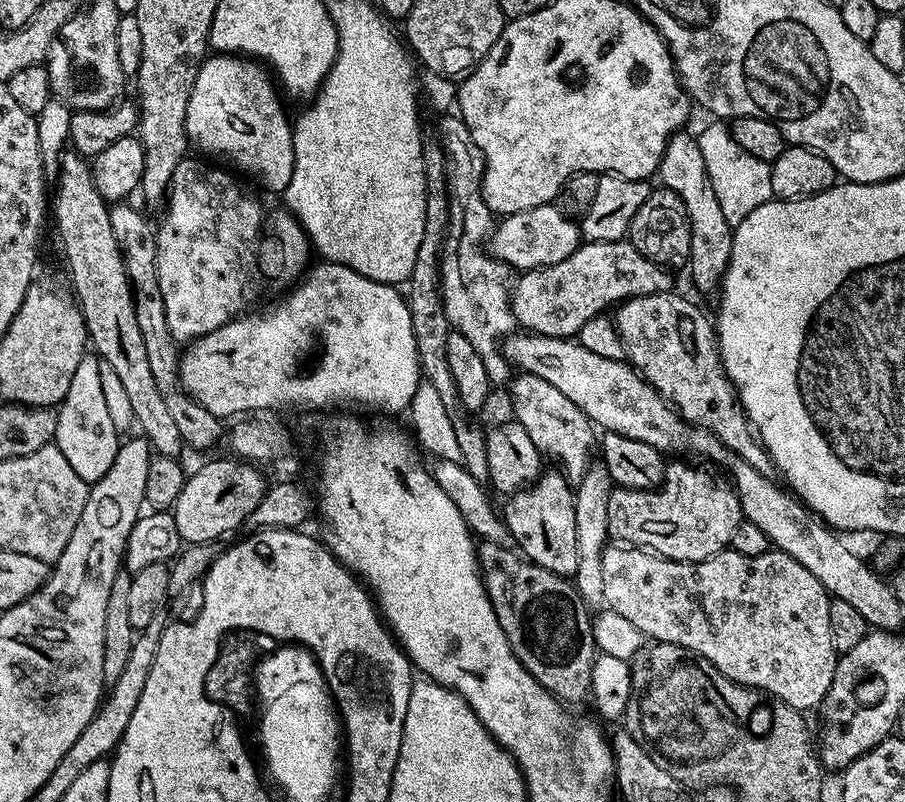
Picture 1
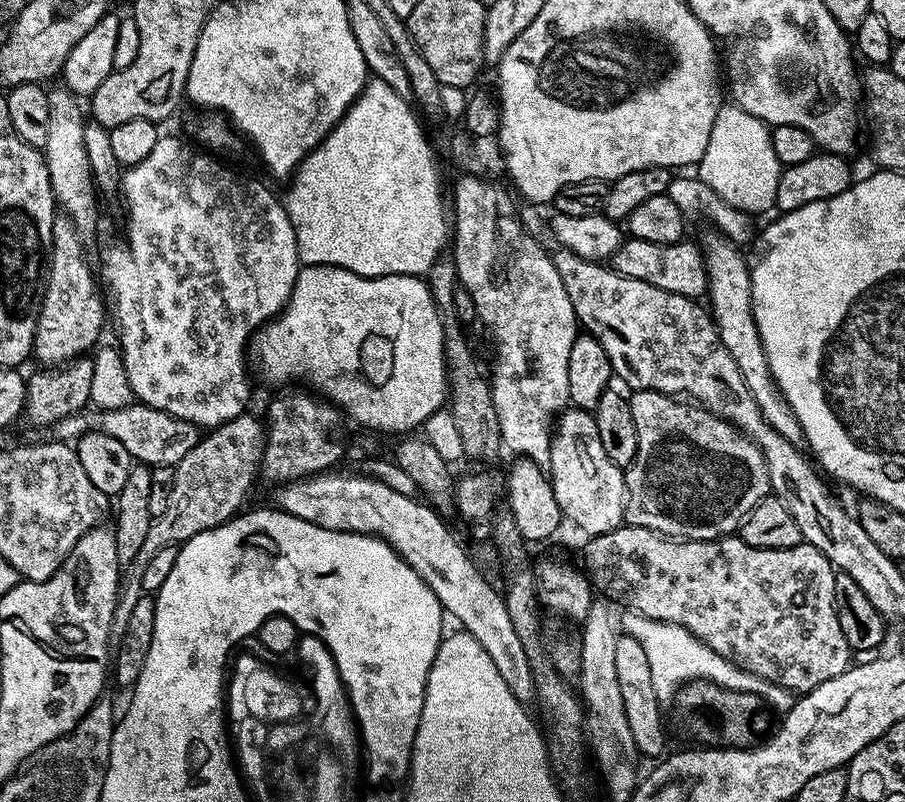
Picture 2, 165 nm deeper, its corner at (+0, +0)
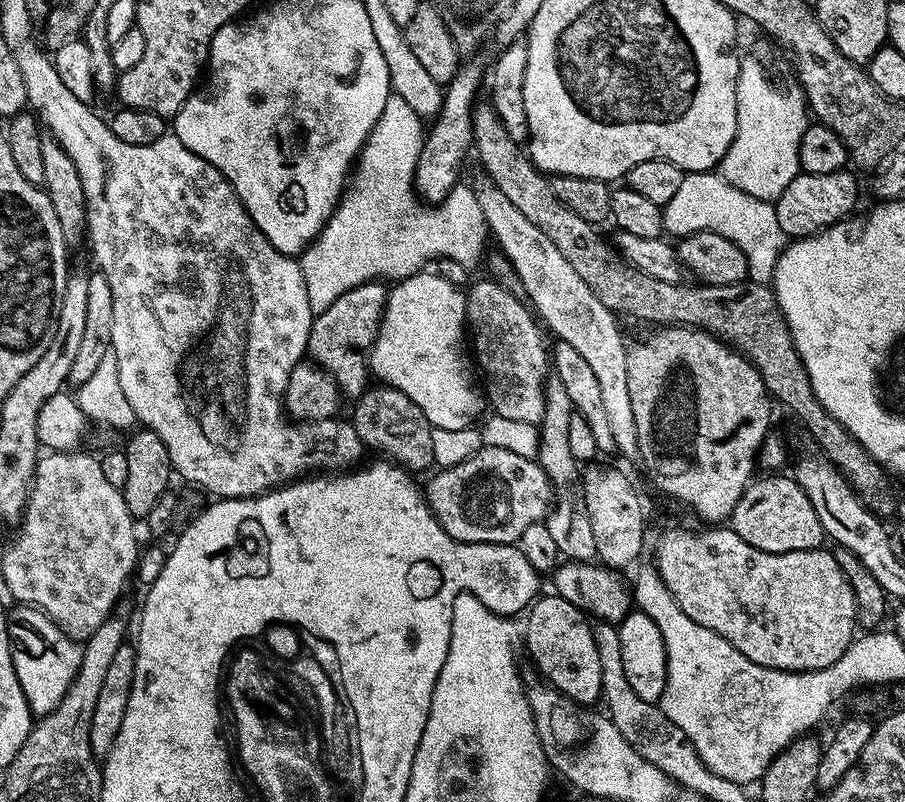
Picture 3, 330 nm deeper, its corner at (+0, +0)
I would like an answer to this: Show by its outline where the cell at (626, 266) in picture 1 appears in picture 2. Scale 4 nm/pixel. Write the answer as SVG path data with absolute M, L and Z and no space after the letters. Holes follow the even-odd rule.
M628 238L612 256L610 266L623 276L638 278L638 282L650 282L650 286L658 286L658 290L700 298L708 291L704 253L700 251L699 243L692 241L691 244L690 240L685 238L676 244L655 244Z

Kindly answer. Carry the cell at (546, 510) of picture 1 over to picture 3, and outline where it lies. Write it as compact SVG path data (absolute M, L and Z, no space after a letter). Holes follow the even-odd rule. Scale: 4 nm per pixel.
M549 594L549 596L541 595L539 598L532 601L530 605L530 611L527 613L528 616L528 625L525 626L525 628L522 628L522 644L524 647L524 644L526 647L528 647L528 656L530 659L533 660L534 663L536 663L536 668L541 677L547 683L554 685L559 692L562 694L566 694L570 699L577 700L580 704L583 704L585 706L592 706L595 705L595 700L599 701L602 696L602 666L600 665L600 659L598 658L598 646L594 642L594 634L592 633L594 624L591 619L580 609L578 606L574 606L571 604L570 601L568 601L566 598L562 598L561 596L555 595L555 594Z

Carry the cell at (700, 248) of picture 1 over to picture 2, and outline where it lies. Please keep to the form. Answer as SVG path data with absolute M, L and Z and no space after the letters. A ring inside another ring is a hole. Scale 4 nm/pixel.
M707 231L698 237L698 243L700 251L704 253L704 265L706 266L706 278L708 279L706 301L708 300L709 305L707 304L707 307L710 309L712 321L716 323L716 329L720 335L722 346L726 346L726 350L730 350L730 358L734 358L734 366L738 366L738 374L742 374L742 378L746 382L746 390L750 390L754 402L758 402L758 410L762 410L762 418L766 418L766 422L770 422L770 426L774 426L774 430L778 430L778 434L782 434L782 438L786 438L791 444L799 445L804 438L802 426L794 418L792 407L788 405L786 398L778 390L778 386L770 374L770 366L766 362L766 352L762 346L762 340L754 322L749 261L746 259L746 256L740 253L741 245L739 243L736 243L718 231Z

